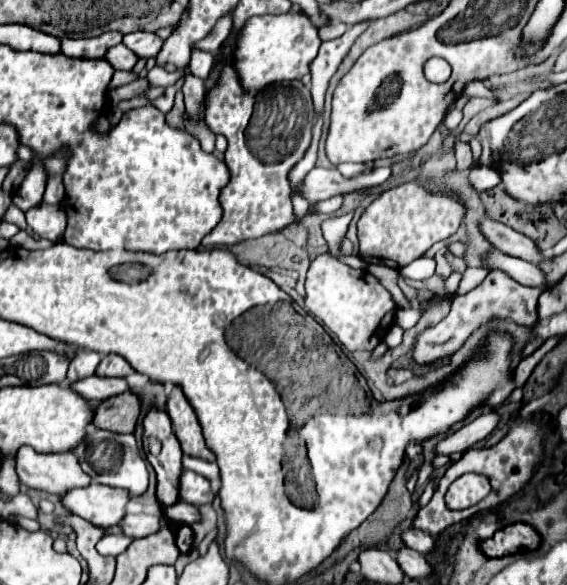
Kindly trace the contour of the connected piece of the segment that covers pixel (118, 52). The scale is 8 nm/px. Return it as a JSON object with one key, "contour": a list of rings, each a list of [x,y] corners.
{"contour":[[[115,45],[113,49],[109,49],[105,53],[105,61],[111,63],[111,67],[115,67],[117,71],[129,71],[135,67],[137,63],[137,55],[129,49],[125,49],[125,45]]]}

